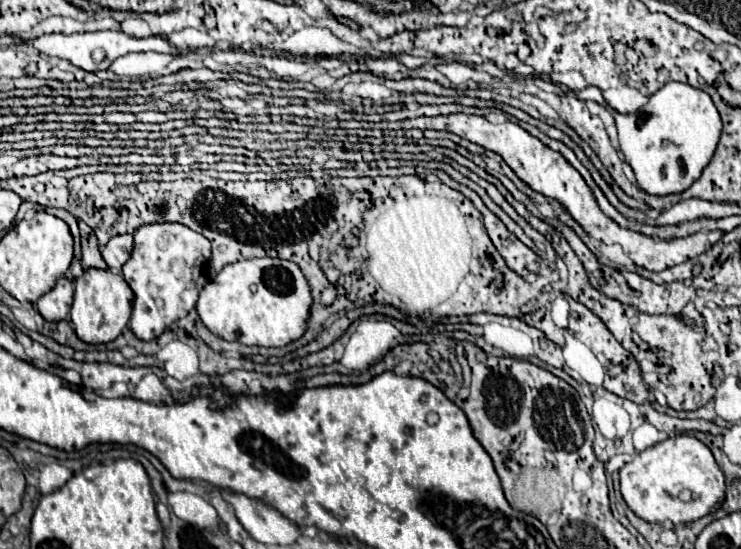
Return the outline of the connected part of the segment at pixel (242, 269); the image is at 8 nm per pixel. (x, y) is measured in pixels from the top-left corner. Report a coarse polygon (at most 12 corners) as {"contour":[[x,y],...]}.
{"contour":[[292,261],[226,265],[196,311],[226,341],[284,347],[308,329]]}

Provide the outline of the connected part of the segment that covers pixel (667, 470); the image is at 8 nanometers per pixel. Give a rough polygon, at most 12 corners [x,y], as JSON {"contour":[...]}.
{"contour":[[692,435],[620,469],[648,523],[692,523],[724,503],[724,475]]}

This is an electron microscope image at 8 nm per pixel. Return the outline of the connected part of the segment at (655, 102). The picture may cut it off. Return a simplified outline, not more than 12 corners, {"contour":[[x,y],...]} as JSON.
{"contour":[[674,81],[632,115],[614,111],[636,185],[686,191],[722,121],[710,95]]}

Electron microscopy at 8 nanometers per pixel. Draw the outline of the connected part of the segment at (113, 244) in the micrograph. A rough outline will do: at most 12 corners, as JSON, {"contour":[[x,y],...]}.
{"contour":[[132,235],[112,237],[102,257],[114,273],[130,259]]}

